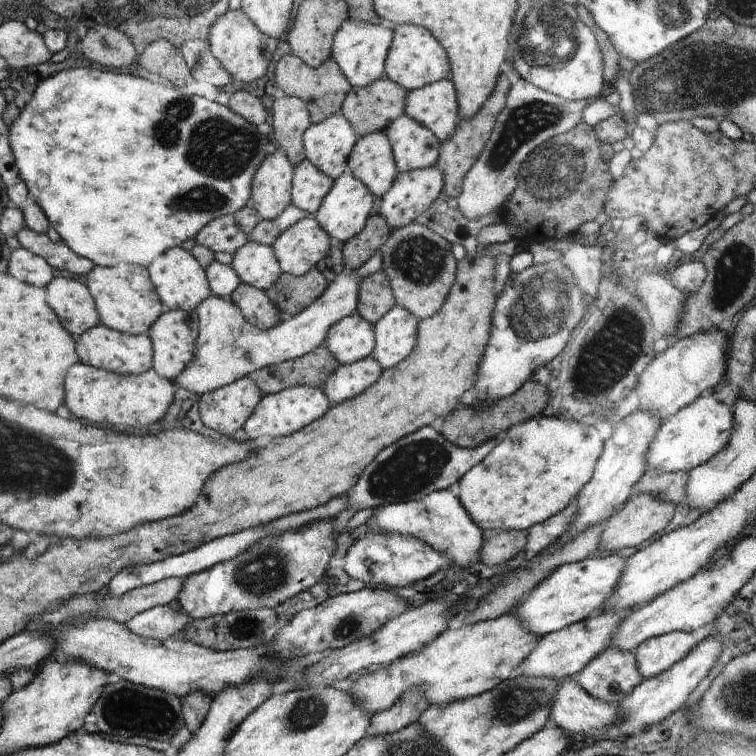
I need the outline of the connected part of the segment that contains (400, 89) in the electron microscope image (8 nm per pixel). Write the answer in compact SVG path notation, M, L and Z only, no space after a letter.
M382 76L364 88L351 87L342 103L341 113L360 137L365 134L385 131L396 118L400 118L405 113L408 93L409 91L403 86Z

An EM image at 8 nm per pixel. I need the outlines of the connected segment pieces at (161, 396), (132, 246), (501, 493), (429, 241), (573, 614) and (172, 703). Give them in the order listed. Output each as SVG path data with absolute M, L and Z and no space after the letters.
M78 361L66 371L64 376L64 402L73 418L82 418L84 422L110 424L110 426L128 426L128 428L146 428L148 424L158 422L168 406L174 400L177 386L162 378L152 368L144 374L123 375L112 371L85 365Z
M79 67L62 70L42 79L32 93L32 98L10 127L11 149L19 167L20 178L27 183L27 189L34 202L42 208L51 225L70 250L78 256L88 258L95 265L115 267L120 263L147 267L157 256L182 242L195 238L199 230L212 220L228 214L237 215L242 206L250 204L252 178L260 162L268 156L269 139L258 132L254 124L234 114L230 108L198 95L183 95L179 87L161 85L129 73L107 72L98 68Z
M538 416L510 427L492 452L459 480L459 502L480 530L526 531L564 510L592 478L605 440L594 425Z
M412 221L402 228L394 229L380 250L382 271L388 276L396 302L419 321L436 314L444 304L458 270L452 245L424 224Z
M614 553L605 558L588 557L580 562L563 564L516 606L516 617L526 630L540 637L583 621L603 610L604 603L620 582L620 576L626 568L626 559Z
M122 678L108 679L105 686L100 690L100 698L94 702L90 714L94 716L99 732L110 736L142 736L152 740L170 741L180 728L185 726L185 718L181 710L181 701L175 694L153 689L147 686L137 685Z

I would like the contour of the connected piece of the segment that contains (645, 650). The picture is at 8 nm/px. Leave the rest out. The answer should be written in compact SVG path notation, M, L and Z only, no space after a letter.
M670 632L639 644L634 652L643 679L659 676L682 660L700 642L700 632Z

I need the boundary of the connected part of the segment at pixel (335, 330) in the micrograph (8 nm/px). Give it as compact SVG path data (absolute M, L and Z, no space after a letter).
M354 311L331 326L324 344L340 364L354 364L372 354L374 327Z

